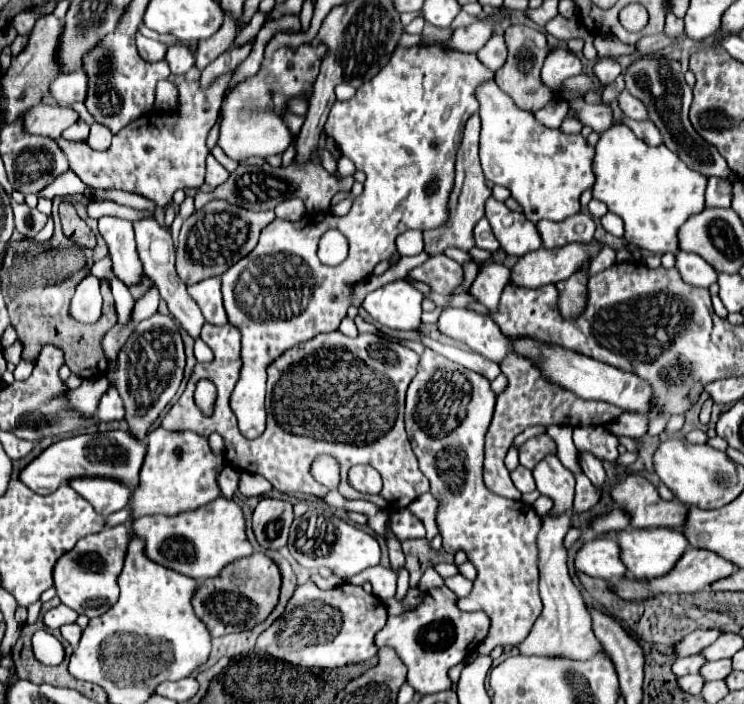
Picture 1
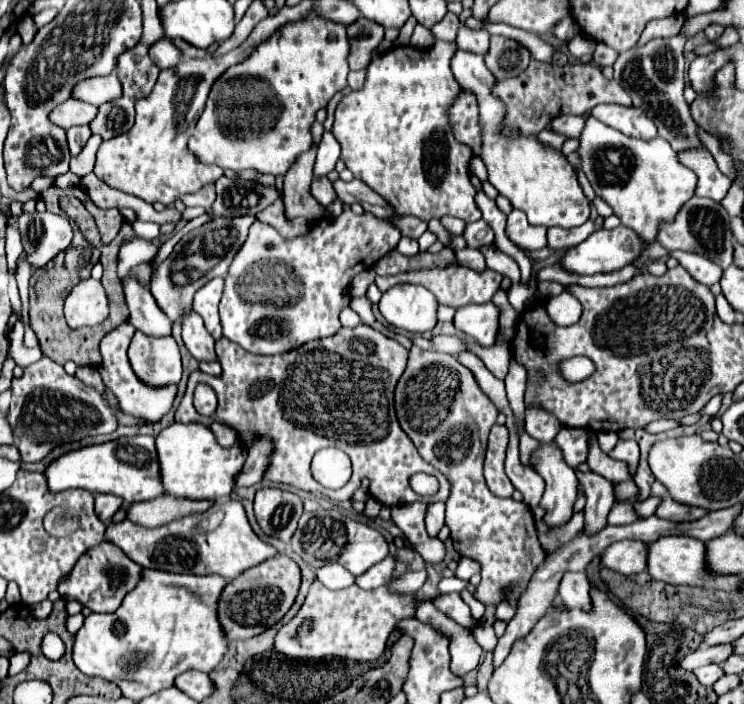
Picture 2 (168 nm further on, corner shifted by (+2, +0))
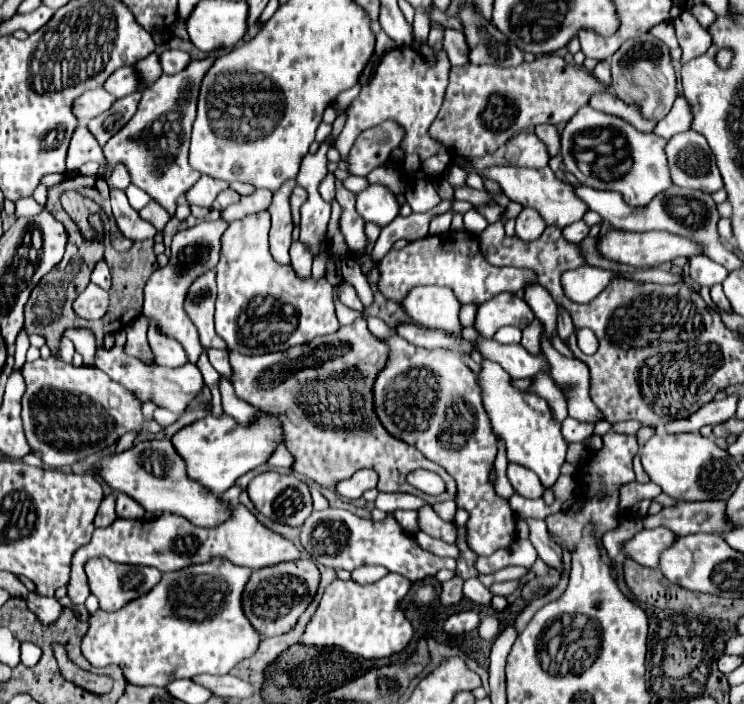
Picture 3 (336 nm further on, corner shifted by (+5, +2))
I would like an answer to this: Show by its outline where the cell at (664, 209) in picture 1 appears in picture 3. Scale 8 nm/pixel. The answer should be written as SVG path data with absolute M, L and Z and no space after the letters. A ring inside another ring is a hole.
M582 107L562 131L560 153L566 171L576 175L582 185L616 191L628 201L628 205L644 207L652 197L672 187L664 145L666 139L656 133L640 133L618 117L610 117L592 107Z

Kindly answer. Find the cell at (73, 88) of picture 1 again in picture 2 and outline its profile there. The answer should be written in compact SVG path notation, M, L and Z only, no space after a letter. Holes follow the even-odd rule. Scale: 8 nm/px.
M115 73L99 79L87 79L79 83L79 87L75 87L73 97L83 99L91 105L103 105L107 101L121 97L121 81L117 79Z

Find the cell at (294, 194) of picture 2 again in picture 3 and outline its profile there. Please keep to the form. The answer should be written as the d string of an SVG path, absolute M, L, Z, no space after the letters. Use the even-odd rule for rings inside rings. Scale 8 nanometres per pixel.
M290 179L278 191L274 191L272 205L268 207L268 213L272 215L272 229L270 229L272 257L284 265L290 263L288 249L292 243L292 229L294 229L292 211L290 211L290 195L292 195L294 185L296 181Z

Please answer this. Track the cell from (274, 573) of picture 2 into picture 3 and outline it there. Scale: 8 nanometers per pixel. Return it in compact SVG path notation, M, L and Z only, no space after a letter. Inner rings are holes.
M306 557L256 569L252 571L248 585L244 587L244 593L242 593L244 615L262 637L282 635L294 627L302 611L308 607L312 595L316 593L318 581L320 581L320 571L314 565L314 561Z

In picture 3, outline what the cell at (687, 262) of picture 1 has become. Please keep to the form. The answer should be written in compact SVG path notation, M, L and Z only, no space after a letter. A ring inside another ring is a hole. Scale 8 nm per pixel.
M704 255L688 257L688 269L690 269L690 279L698 287L712 287L716 283L722 283L724 277L728 275L728 271L720 263L712 261Z

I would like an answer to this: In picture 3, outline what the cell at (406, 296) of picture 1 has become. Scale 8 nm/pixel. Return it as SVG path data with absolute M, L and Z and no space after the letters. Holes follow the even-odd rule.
M412 287L408 297L404 297L398 305L414 323L420 323L422 327L450 333L460 331L460 303L448 287Z

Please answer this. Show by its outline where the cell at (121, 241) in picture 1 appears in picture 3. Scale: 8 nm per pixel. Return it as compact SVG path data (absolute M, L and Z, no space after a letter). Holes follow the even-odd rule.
M148 321L148 343L156 355L158 365L178 367L188 361L182 345L178 341L172 341L172 337L164 337L164 333L160 333L160 329L152 325L152 321Z

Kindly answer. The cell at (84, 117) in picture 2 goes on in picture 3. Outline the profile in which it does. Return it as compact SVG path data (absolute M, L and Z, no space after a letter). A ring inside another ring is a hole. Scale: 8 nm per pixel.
M94 89L94 91L82 93L72 103L72 113L76 113L80 123L88 123L92 117L104 113L112 103L114 103L114 97L110 93L106 93L104 89Z

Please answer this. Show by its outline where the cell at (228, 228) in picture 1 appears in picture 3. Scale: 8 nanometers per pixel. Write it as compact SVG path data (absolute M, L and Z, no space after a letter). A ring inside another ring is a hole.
M218 219L218 221L212 221L212 223L202 221L196 227L178 231L176 237L172 239L168 265L156 269L152 273L152 277L146 281L144 315L154 319L166 335L170 335L170 337L174 337L182 343L184 351L188 353L190 363L198 361L198 357L202 353L202 345L198 341L196 325L192 325L188 313L184 313L184 297L186 297L192 281L196 277L200 277L200 273L206 273L206 269L216 269L216 265L220 261L220 245L222 245L224 229L228 229L228 223L224 219Z

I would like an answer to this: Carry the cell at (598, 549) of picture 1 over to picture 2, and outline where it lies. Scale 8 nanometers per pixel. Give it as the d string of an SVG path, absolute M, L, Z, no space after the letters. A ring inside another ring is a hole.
M619 541L613 543L601 557L603 565L619 571L621 575L633 575L647 569L647 543L643 541Z

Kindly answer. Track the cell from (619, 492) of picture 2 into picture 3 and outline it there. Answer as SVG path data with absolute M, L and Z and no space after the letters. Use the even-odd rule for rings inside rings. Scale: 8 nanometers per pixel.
M632 481L628 485L622 485L620 487L620 495L618 495L618 505L622 511L630 511L630 507L634 503L638 503L640 499L654 499L656 495L660 495L662 489L656 485L656 483L638 483L638 481Z

